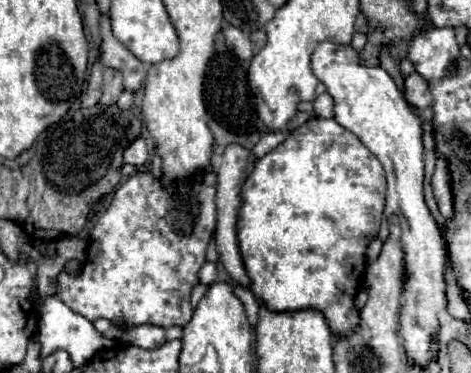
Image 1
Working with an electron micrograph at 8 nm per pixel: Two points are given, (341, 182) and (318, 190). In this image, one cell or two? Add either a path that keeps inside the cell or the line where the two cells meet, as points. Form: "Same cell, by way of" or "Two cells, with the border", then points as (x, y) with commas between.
Same cell, by way of (330, 189)

